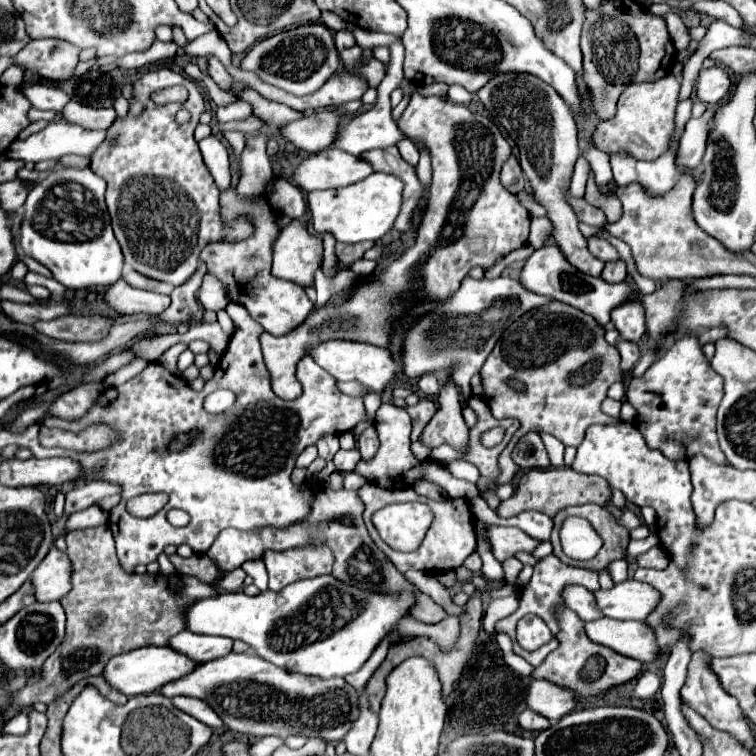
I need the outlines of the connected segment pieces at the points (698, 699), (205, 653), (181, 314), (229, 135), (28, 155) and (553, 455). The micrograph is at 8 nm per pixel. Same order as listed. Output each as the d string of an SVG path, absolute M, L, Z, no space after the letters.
M699 652L699 654L693 654L693 660L691 660L691 664L689 664L687 682L685 682L685 686L681 688L681 698L683 698L683 702L685 702L691 710L699 712L713 728L725 730L725 732L733 734L733 736L735 736L741 744L745 744L747 748L753 748L755 740L753 740L753 736L751 736L751 730L749 730L747 720L745 720L743 714L741 714L741 708L739 708L737 700L735 700L733 696L729 696L729 694L721 688L717 676L709 670L709 664L707 664L707 662L709 662L709 656L703 656L701 652Z
M179 632L169 638L169 648L173 648L179 654L185 654L193 662L201 664L213 658L219 658L223 654L229 654L233 646L233 640L229 638L217 638L217 636L199 636L193 632Z
M201 262L199 270L191 276L191 280L187 280L185 284L181 284L173 290L173 294L171 294L173 304L169 306L169 310L165 310L159 316L163 322L155 322L155 324L175 324L179 320L201 320L203 308L197 302L197 290L201 288L205 272L207 272L205 264Z
M225 132L225 138L227 138L227 142L231 144L231 148L235 150L237 158L239 158L239 154L241 154L241 150L245 146L245 136L241 132Z
M65 120L51 122L37 134L31 134L25 140L15 140L7 148L7 158L21 162L41 162L63 154L81 154L89 156L105 140L103 130L85 130L77 124L67 124Z
M539 432L545 448L547 448L547 454L549 454L549 460L551 460L551 466L553 468L559 468L563 466L563 444L559 440L555 440L551 434L545 434L545 432Z

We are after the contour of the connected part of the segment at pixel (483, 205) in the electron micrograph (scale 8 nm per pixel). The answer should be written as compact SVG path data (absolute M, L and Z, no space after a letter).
M415 92L411 96L409 106L405 108L403 116L399 118L399 128L403 134L407 134L411 140L415 140L415 144L429 150L431 164L433 164L433 182L429 188L429 200L427 200L427 208L423 214L423 222L417 230L415 246L405 250L399 260L389 264L389 268L379 278L369 278L355 292L355 296L351 300L347 300L343 306L333 308L333 306L325 304L315 314L307 316L307 320L303 324L299 324L295 330L291 330L289 334L271 336L271 334L263 332L259 336L264 362L266 366L269 366L269 372L271 372L273 392L277 396L281 396L283 400L293 400L301 392L301 384L295 378L295 364L303 358L307 346L319 344L323 340L333 340L333 338L359 340L359 342L369 342L375 346L387 346L391 326L395 324L397 318L401 318L403 314L407 314L411 310L411 304L417 298L445 300L459 288L461 280L467 276L467 272L473 266L489 268L497 258L507 256L509 252L527 244L529 214L519 204L517 196L507 192L499 182L499 170L501 170L501 164L509 158L511 146L507 144L507 140L503 138L499 128L487 116L473 114L469 108L451 104L443 98L437 98L437 96L425 98Z

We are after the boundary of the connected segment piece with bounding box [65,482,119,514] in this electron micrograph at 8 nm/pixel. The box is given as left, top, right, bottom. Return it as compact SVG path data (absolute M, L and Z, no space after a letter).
M89 482L89 484L83 484L83 486L75 486L73 490L67 492L65 514L85 510L91 504L95 504L99 498L105 498L105 496L111 496L111 494L119 494L119 486L113 486L113 484L107 484L107 482Z

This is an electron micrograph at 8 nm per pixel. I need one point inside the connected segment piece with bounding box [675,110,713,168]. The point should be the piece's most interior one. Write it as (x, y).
(693, 140)

